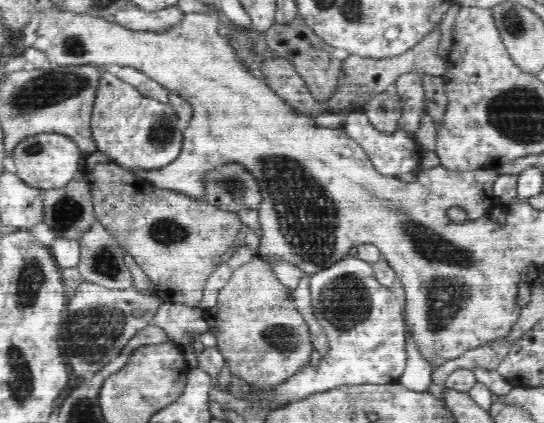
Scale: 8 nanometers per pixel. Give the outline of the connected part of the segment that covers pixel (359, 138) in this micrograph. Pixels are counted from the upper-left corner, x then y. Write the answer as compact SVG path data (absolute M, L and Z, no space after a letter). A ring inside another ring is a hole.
M357 111L346 115L343 130L369 156L369 160L379 173L398 178L401 173L414 174L421 165L423 147L417 142L416 138L413 138L409 132L401 130L401 128L393 133L380 133L371 125L369 118L365 117L362 112Z

